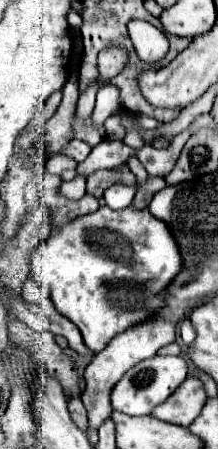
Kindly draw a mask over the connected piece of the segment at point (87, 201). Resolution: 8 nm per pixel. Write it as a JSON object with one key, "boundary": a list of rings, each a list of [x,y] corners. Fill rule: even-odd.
{"boundary":[[[44,171],[42,199],[50,209],[50,223],[52,225],[66,225],[66,221],[74,221],[74,217],[92,213],[100,207],[98,199],[92,197],[92,195],[84,195],[80,201],[68,201],[66,197],[62,197],[58,193],[60,183],[62,183],[62,179],[58,175]]]}

